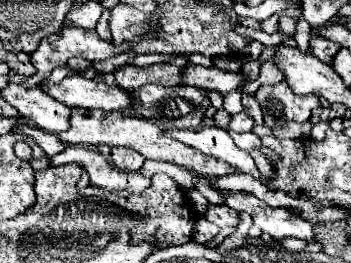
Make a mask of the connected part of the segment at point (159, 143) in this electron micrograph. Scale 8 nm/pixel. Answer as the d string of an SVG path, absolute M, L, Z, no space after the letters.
M72 107L72 117L70 117L70 129L64 133L56 133L62 143L72 143L72 145L122 145L122 147L132 147L138 153L142 153L146 159L160 159L160 161L170 161L180 167L188 167L200 175L228 175L234 173L234 169L222 161L216 161L212 157L206 157L204 153L192 149L190 145L184 145L172 137L166 135L166 129L156 125L152 119L144 117L134 117L130 113L118 111L118 113L106 113L102 109L80 109Z

